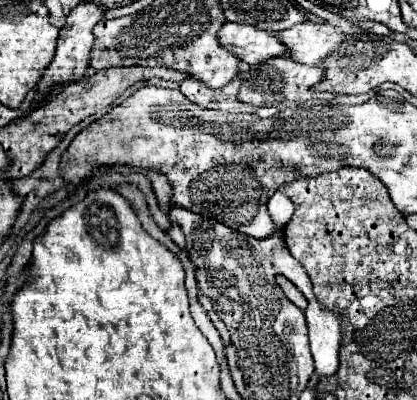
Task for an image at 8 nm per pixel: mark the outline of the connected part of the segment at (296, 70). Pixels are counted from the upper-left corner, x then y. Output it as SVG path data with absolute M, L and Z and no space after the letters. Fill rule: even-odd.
M278 57L278 59L270 59L264 61L262 65L252 67L248 73L242 75L242 87L238 93L238 99L244 103L252 103L256 107L264 107L264 105L274 105L278 101L306 101L312 95L316 95L312 91L312 87L322 81L324 77L324 69L316 67L316 65L304 65L298 61L292 61L290 57Z

